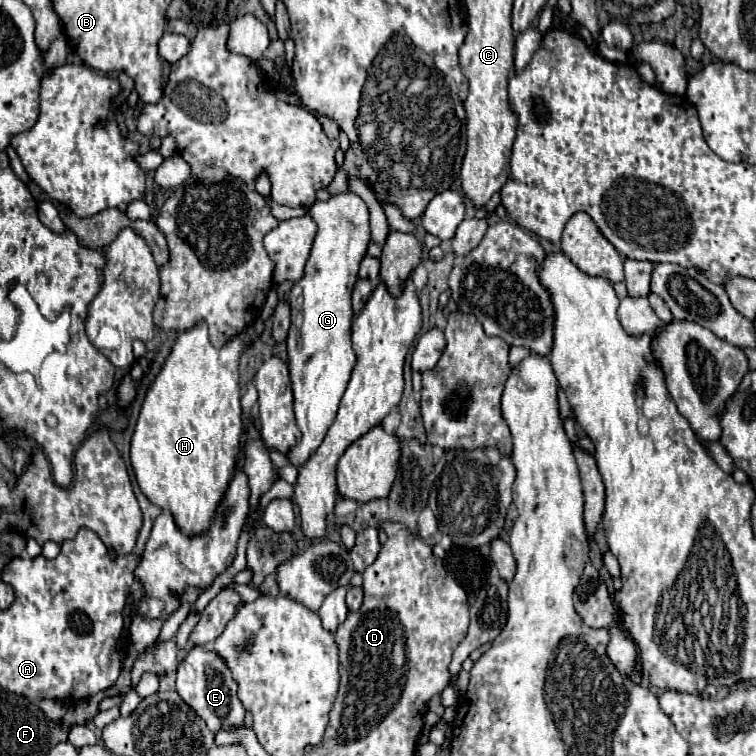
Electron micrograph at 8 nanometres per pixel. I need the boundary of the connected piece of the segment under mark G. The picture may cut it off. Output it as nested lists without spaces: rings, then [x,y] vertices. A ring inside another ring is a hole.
[[[340,193],[328,201],[316,201],[308,207],[308,215],[318,225],[318,233],[306,263],[304,277],[294,283],[288,293],[292,307],[292,323],[288,331],[288,369],[294,389],[294,411],[302,431],[302,441],[288,453],[294,465],[302,465],[324,439],[328,425],[336,417],[336,409],[356,359],[350,359],[350,327],[352,327],[352,305],[350,293],[358,279],[358,265],[366,255],[370,241],[368,207],[354,193]],[[302,293],[302,315],[298,315],[296,297]]]

